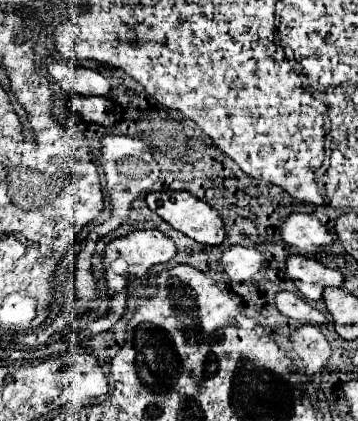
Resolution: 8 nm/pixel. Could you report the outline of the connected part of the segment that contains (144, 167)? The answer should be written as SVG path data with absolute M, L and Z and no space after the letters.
M106 135L102 139L102 157L100 157L100 165L104 167L106 173L106 189L112 201L112 219L106 221L104 225L98 225L90 231L83 242L83 249L78 255L82 255L82 259L88 259L95 254L95 244L102 237L106 237L108 233L116 231L130 215L132 209L132 201L136 201L138 197L144 197L146 193L150 193L156 183L160 181L160 167L152 157L150 147L142 141L142 139L134 139L134 137L120 137L120 135Z

